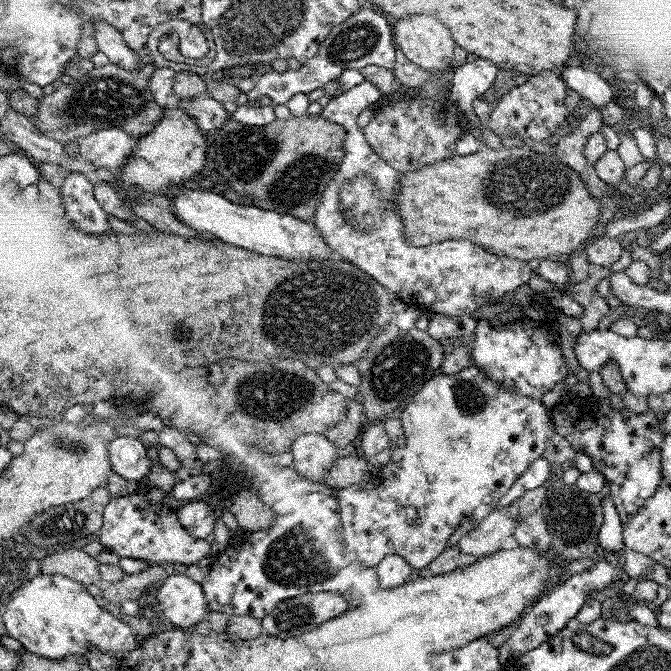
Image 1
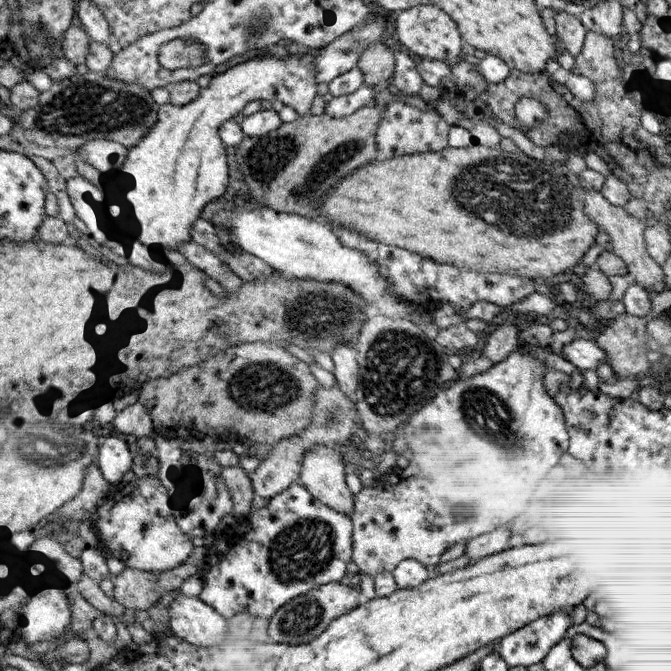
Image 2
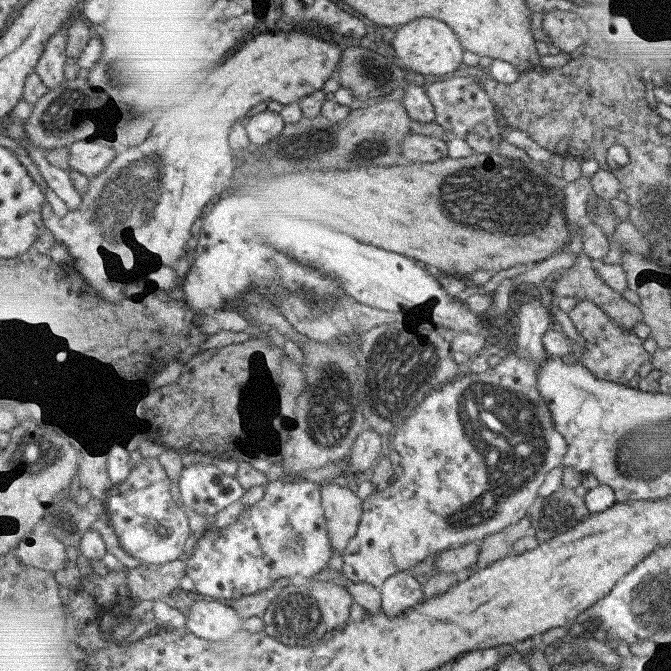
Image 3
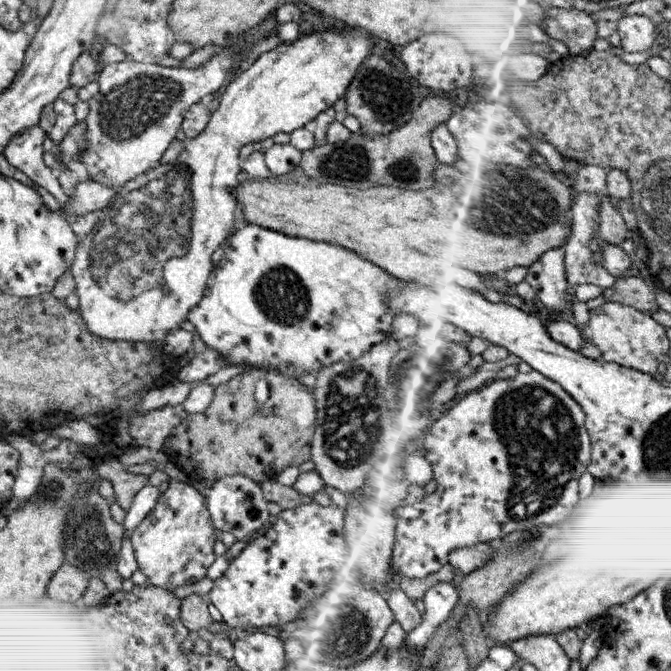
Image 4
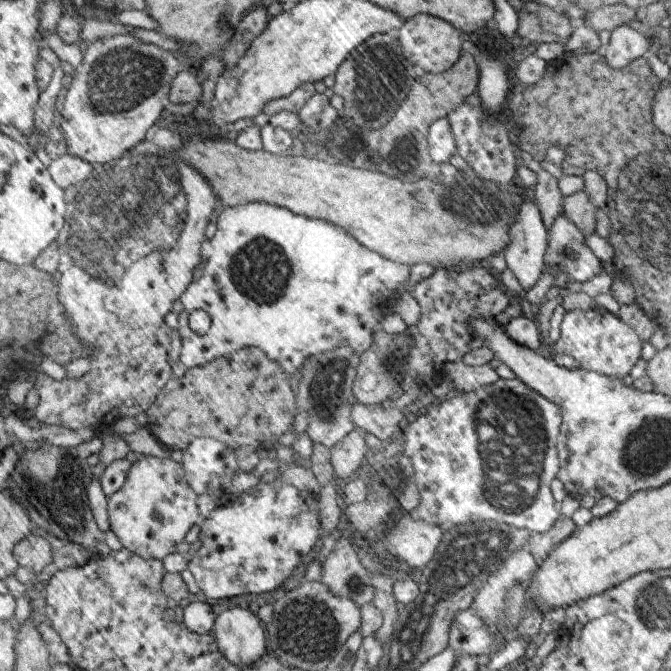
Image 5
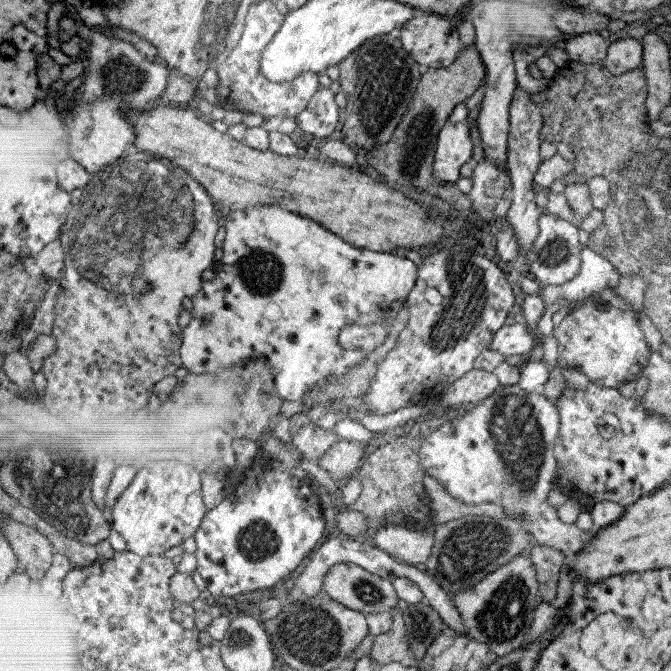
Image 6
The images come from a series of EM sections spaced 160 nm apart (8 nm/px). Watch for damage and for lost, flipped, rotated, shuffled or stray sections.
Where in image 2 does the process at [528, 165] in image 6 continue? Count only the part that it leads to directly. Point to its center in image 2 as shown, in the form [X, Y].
[481, 449]

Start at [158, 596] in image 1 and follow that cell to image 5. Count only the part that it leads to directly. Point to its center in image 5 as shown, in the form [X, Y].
[238, 635]

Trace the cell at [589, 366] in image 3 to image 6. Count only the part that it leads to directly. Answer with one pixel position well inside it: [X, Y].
[600, 336]

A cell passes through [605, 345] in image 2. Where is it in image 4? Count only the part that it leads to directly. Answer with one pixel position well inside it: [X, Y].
[638, 292]

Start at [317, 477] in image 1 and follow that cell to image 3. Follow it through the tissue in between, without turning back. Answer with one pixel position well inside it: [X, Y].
[342, 511]

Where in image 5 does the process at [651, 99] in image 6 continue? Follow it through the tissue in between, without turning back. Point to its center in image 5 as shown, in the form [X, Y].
[668, 108]

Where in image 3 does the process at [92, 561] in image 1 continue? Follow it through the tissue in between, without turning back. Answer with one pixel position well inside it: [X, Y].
[47, 553]

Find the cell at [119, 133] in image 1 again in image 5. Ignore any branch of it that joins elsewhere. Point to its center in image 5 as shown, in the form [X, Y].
[66, 171]

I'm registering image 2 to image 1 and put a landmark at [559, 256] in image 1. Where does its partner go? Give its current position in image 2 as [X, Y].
[573, 272]

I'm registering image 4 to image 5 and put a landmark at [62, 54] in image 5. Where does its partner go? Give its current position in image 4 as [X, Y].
[71, 87]

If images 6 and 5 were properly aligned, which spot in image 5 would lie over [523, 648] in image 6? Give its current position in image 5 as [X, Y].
[523, 648]

